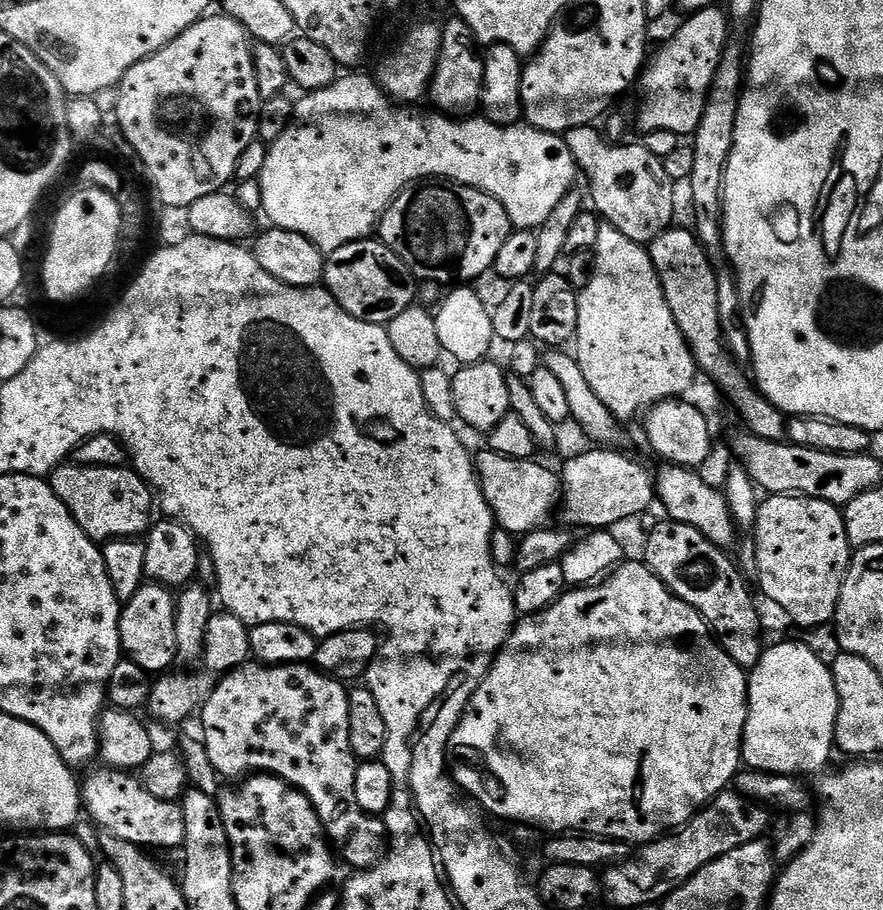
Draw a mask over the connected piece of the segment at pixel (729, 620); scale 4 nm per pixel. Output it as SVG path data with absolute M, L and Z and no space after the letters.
M665 519L648 536L644 544L643 563L682 602L686 602L712 629L716 643L738 667L750 670L760 661L762 651L758 614L752 605L753 593L748 592L738 569L732 565L729 553L714 546L694 526Z

